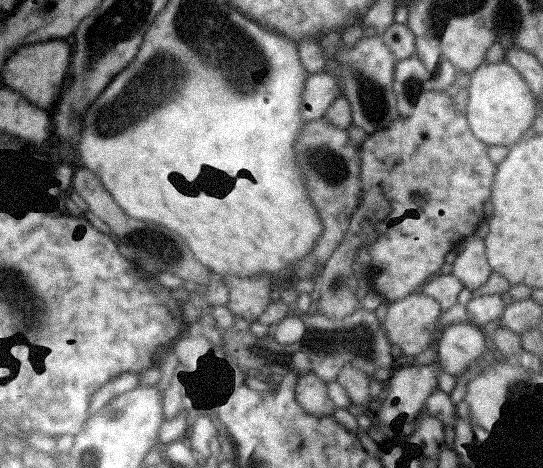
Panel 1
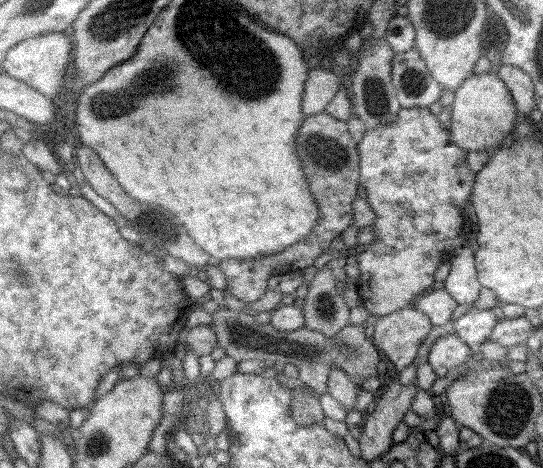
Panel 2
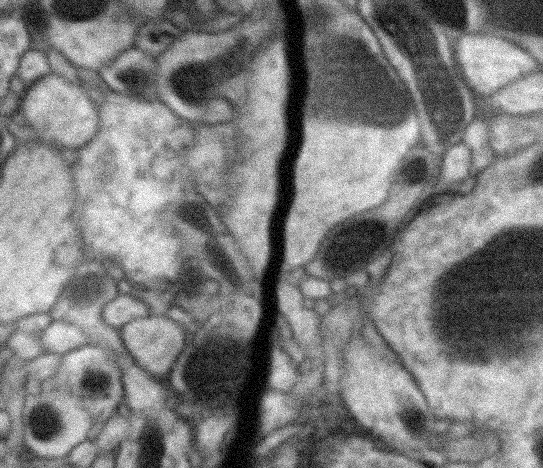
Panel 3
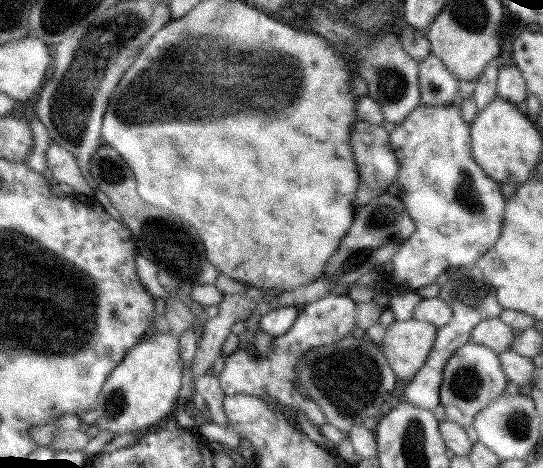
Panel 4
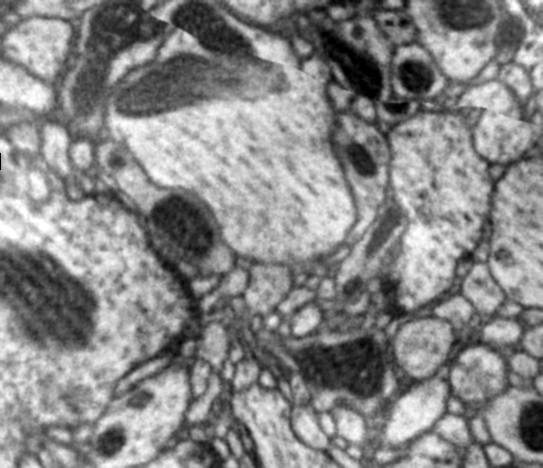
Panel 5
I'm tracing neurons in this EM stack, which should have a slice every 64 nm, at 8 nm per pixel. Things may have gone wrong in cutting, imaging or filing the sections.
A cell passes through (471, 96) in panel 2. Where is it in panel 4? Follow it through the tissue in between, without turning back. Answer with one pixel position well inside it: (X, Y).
(505, 145)

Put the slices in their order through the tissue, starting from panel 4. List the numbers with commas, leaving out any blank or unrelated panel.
4, 3, 5, 1, 2

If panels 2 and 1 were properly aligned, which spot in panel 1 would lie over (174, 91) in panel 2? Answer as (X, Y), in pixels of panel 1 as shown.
(168, 96)

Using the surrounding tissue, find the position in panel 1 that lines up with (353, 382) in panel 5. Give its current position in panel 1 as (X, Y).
(357, 356)

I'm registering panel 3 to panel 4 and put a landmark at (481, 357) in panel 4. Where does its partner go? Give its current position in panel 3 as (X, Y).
(75, 360)

